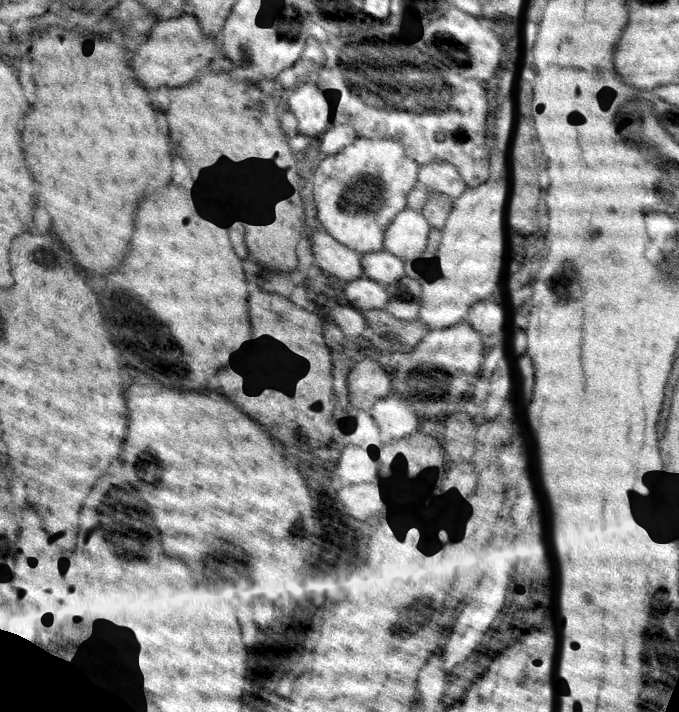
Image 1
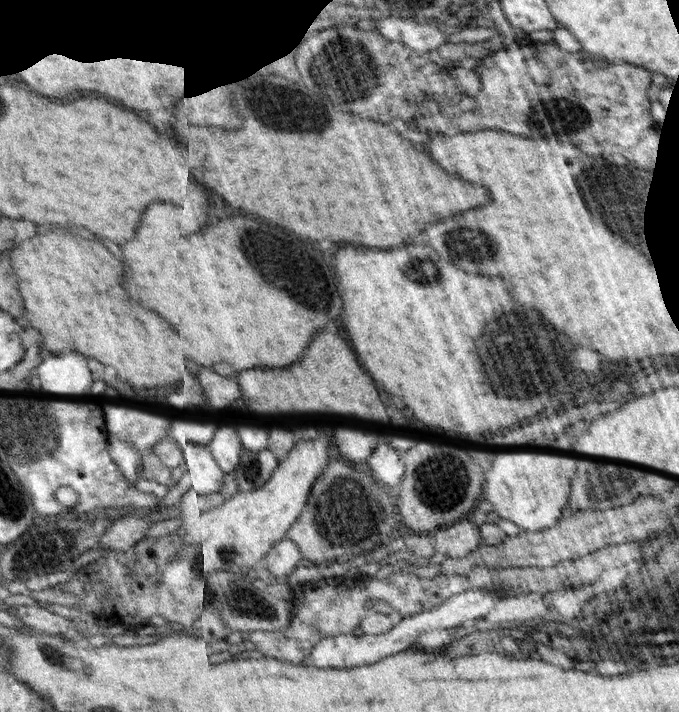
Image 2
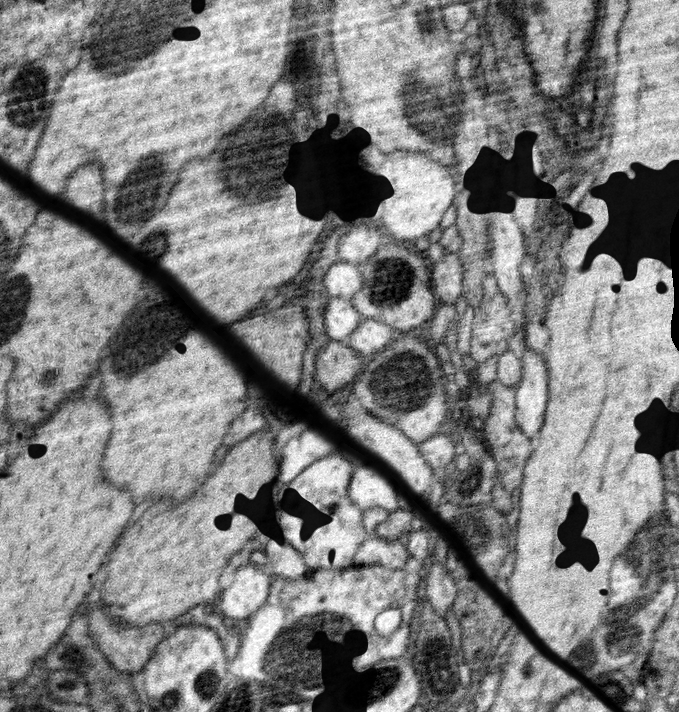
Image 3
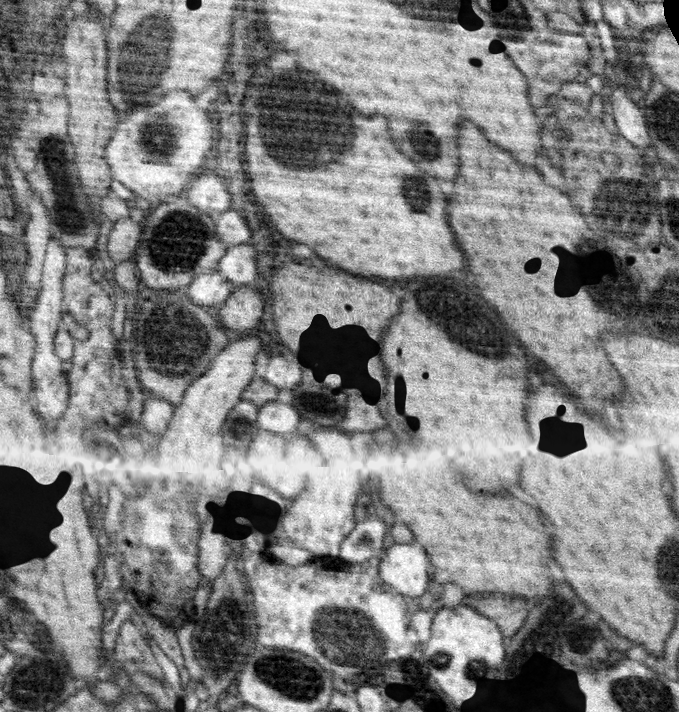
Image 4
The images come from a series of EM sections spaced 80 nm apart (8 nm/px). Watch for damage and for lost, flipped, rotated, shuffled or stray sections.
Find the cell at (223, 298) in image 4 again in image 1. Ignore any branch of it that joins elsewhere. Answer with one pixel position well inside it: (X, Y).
(394, 418)

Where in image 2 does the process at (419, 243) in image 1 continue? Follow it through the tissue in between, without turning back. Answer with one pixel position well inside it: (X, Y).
(199, 472)

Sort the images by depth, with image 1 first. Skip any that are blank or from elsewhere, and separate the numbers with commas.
1, 3, 2, 4

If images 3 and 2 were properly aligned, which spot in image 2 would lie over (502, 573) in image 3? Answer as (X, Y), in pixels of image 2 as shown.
(169, 626)

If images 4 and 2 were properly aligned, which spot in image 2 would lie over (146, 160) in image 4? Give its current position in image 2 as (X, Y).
(533, 486)

